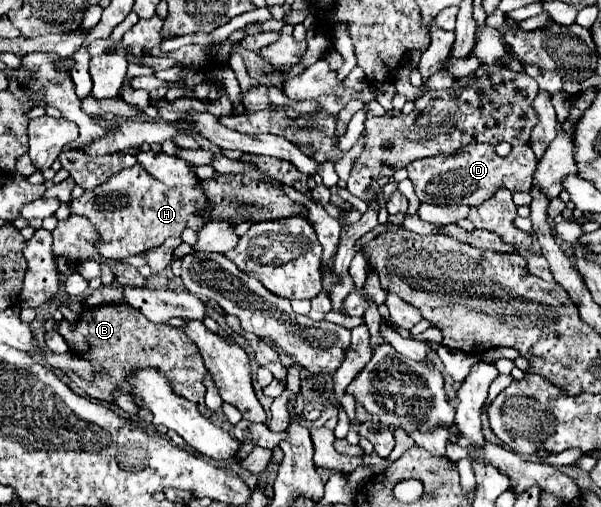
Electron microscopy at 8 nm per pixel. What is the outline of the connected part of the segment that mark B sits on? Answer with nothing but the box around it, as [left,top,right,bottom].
[58,304,212,418]

